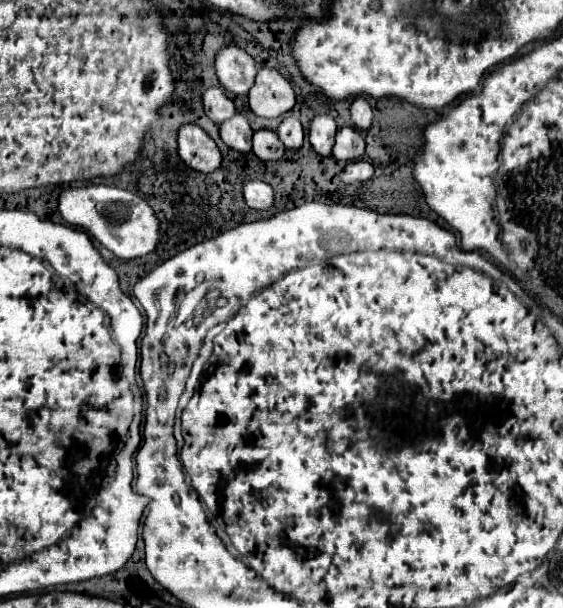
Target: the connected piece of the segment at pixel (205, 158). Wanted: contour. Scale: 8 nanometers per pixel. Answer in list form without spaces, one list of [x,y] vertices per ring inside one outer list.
[[[195,124],[181,126],[179,130],[179,156],[197,172],[211,174],[221,168],[221,152],[205,130]]]

